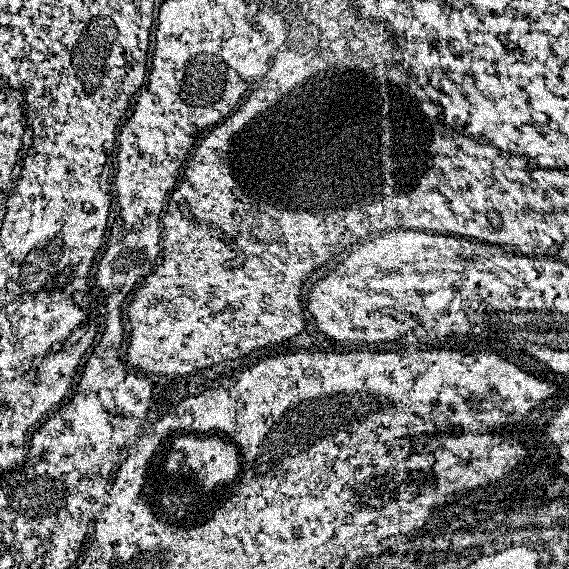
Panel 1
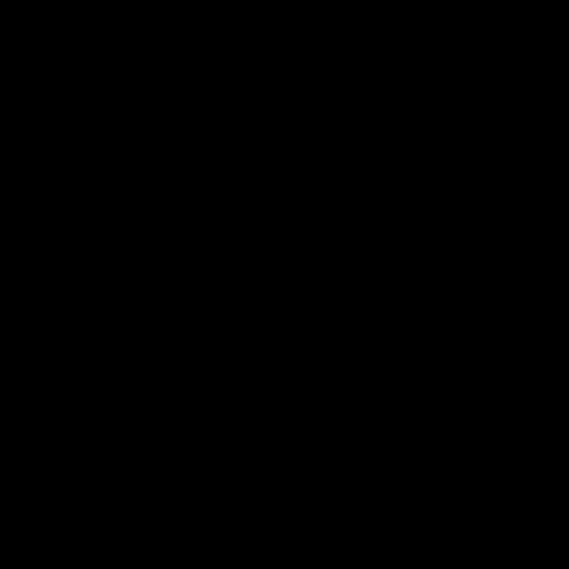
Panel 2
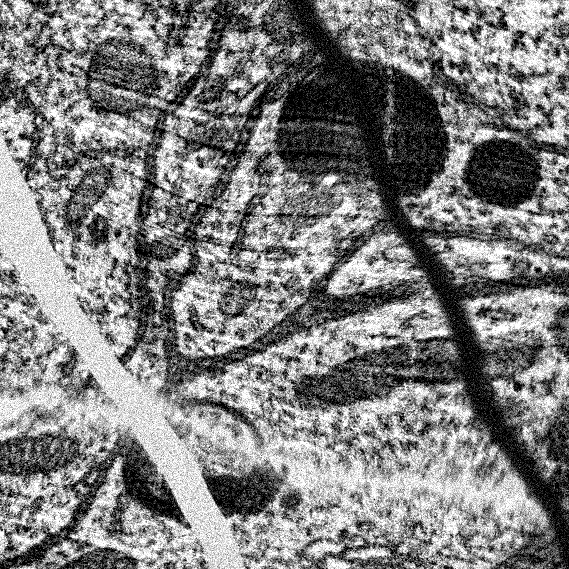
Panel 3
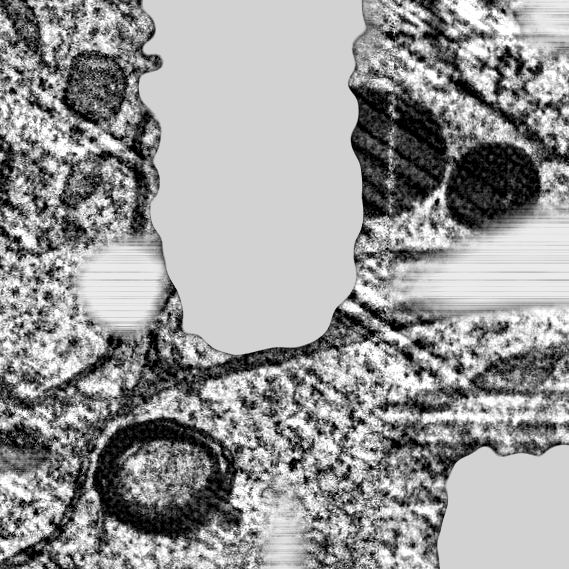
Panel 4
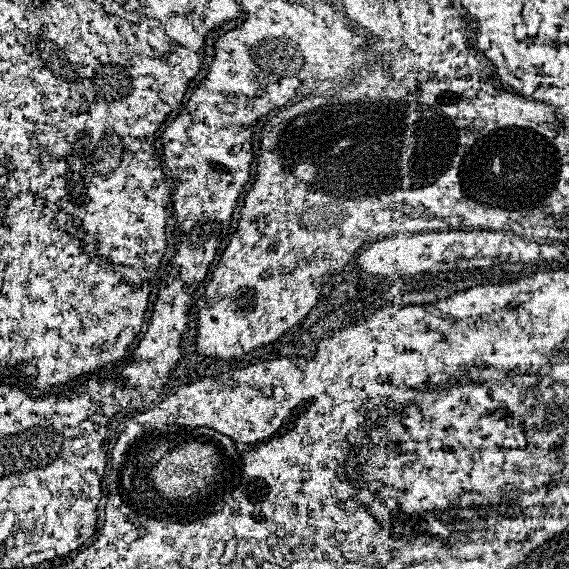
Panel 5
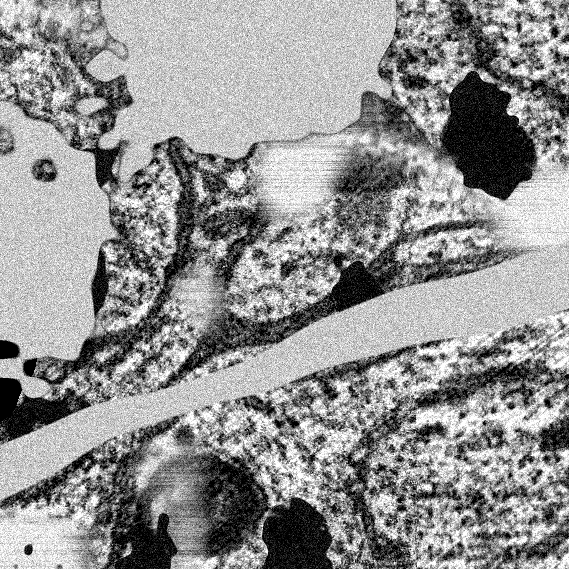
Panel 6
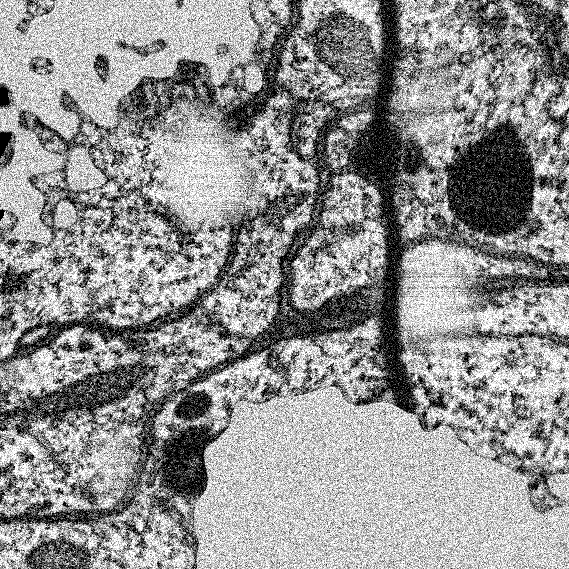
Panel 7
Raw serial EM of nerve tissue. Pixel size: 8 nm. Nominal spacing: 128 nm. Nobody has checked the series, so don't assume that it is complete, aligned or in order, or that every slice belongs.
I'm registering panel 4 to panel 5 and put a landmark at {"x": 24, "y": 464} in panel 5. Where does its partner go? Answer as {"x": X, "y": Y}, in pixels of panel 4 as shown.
{"x": 6, "y": 454}

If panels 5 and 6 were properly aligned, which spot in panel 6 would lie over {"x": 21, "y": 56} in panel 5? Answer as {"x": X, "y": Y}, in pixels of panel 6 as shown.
{"x": 30, "y": 25}

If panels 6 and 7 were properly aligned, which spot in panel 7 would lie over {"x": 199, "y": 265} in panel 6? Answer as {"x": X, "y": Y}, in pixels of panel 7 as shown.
{"x": 241, "y": 269}

